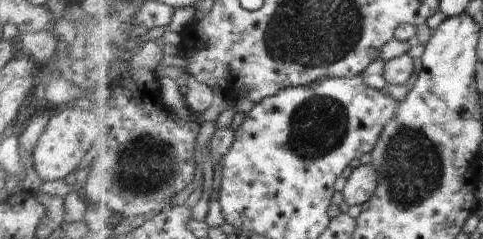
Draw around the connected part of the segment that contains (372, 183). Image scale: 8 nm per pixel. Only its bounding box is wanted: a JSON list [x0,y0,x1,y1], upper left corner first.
[343,163,378,206]

